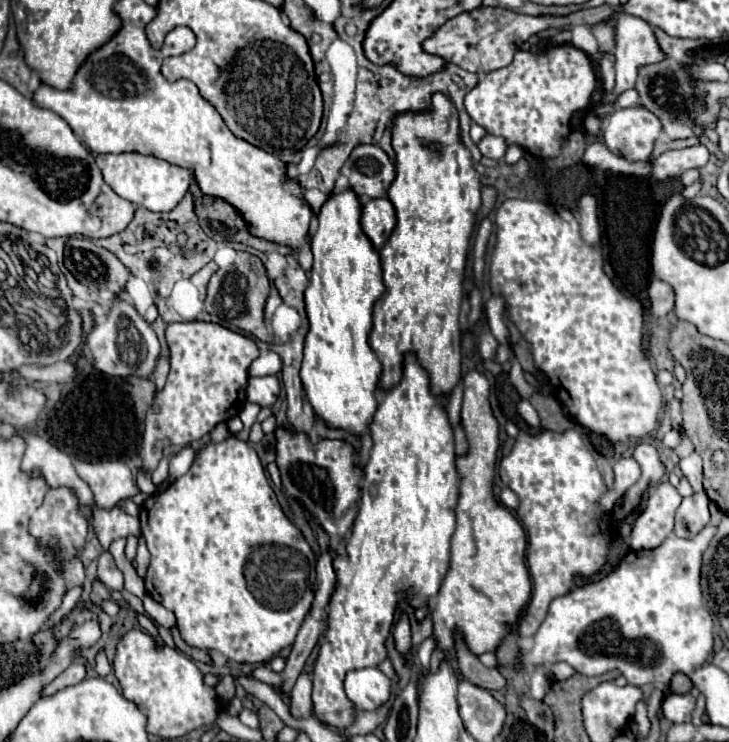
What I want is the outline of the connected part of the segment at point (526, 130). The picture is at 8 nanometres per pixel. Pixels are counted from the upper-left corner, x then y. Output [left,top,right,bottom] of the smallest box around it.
[464,45,596,157]

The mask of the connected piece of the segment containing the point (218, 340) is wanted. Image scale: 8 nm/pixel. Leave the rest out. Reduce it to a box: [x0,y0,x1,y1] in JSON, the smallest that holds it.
[142,321,258,473]

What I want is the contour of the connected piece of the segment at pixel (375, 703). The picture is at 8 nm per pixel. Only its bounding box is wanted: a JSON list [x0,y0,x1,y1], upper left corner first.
[344,667,392,709]

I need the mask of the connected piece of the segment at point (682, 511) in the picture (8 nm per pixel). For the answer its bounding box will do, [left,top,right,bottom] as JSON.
[674,493,710,539]

